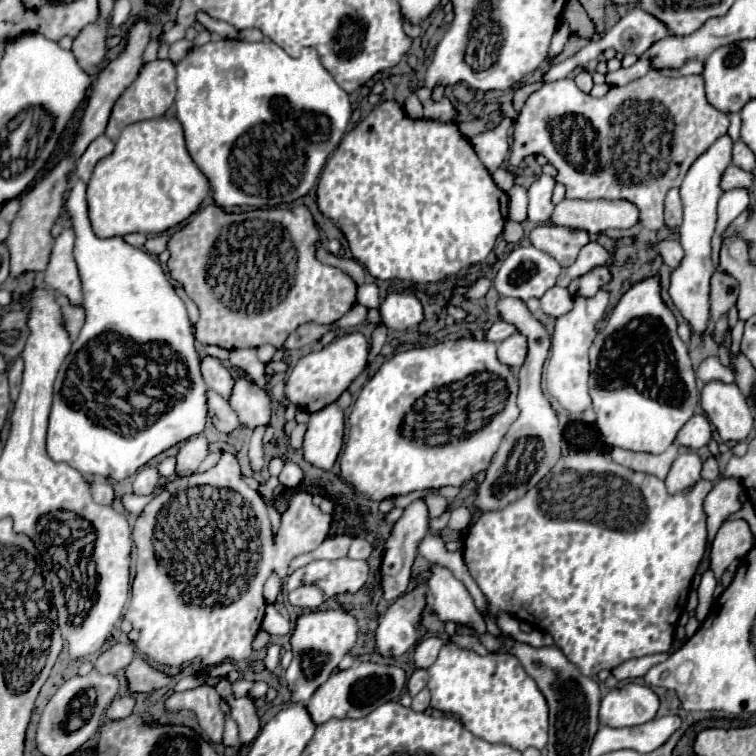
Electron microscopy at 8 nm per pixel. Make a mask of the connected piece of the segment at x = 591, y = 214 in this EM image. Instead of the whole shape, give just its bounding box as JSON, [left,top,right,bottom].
[550,200,638,234]

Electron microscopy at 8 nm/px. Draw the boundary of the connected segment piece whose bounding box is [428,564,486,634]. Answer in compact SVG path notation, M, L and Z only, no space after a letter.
M436 564L428 578L428 592L432 594L432 610L440 622L454 622L458 626L472 628L478 634L486 632L484 616L474 606L474 600L466 586L454 578L454 574Z

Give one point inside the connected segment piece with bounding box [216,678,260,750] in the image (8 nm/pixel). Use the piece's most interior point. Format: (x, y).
(243, 710)

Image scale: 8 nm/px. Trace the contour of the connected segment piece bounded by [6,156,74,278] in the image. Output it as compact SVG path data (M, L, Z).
M64 158L44 180L40 180L32 190L26 190L18 196L20 210L12 220L12 230L6 238L6 246L10 250L10 276L18 278L24 272L44 272L50 260L50 252L54 246L54 238L50 234L52 226L56 224L62 206L64 206L64 192L70 188L68 172L72 172L74 162L72 158Z

